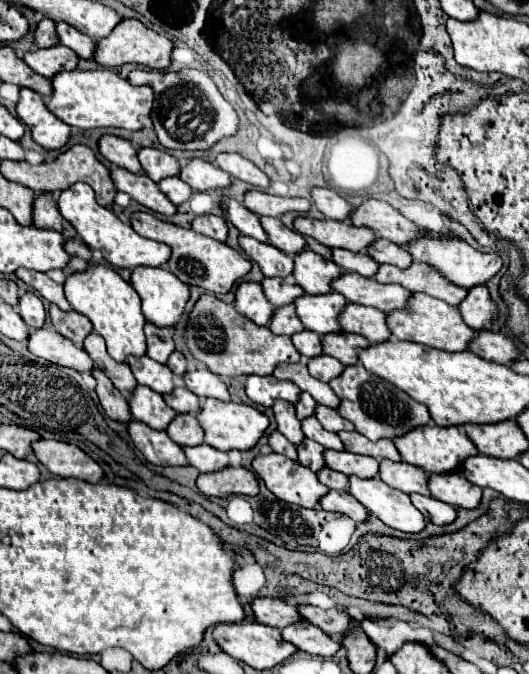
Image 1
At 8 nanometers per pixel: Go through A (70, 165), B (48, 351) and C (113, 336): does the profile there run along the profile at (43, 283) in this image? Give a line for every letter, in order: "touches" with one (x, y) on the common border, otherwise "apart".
A: apart
B: apart
C: touches (66, 298)

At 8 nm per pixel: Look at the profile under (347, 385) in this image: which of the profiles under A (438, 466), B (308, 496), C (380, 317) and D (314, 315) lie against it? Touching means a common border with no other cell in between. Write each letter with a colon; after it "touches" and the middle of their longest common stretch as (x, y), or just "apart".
A: touches (412, 429)
B: apart
C: apart
D: apart

